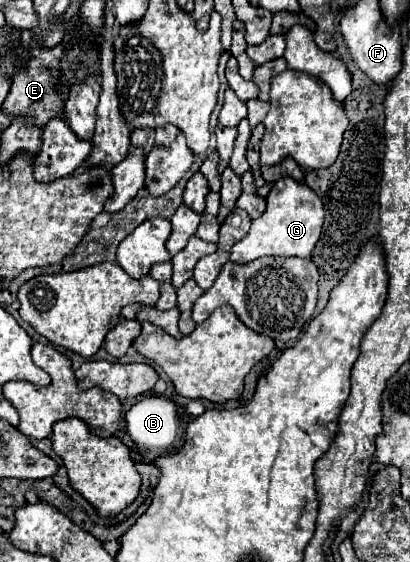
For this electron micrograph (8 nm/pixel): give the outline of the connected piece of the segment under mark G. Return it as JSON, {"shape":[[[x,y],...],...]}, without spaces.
{"shape":[[[281,176],[267,196],[267,210],[251,222],[249,234],[233,244],[231,260],[237,264],[247,264],[261,256],[311,258],[311,252],[321,236],[323,220],[325,208],[321,198],[303,182],[297,182],[291,176]]]}

